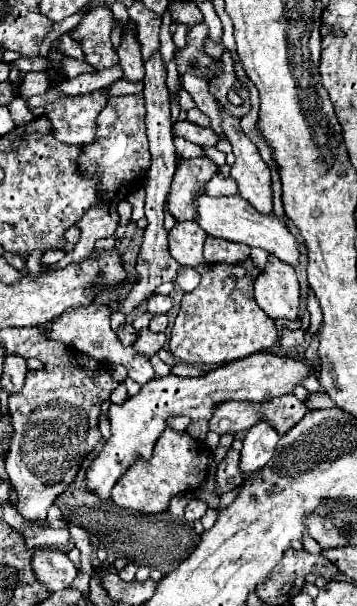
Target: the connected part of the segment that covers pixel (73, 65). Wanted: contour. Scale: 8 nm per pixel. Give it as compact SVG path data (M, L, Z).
M71 57L65 58L61 66L63 66L63 71L65 72L68 78L74 78L78 76L80 73L86 73L86 72L96 73L97 72L95 68L93 68L91 65L86 63L85 61L79 61Z

